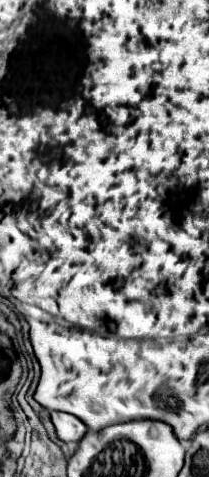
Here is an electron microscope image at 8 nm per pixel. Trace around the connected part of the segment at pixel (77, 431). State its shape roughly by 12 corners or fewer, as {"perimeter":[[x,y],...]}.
{"perimeter":[[53,411],[51,421],[61,441],[79,441],[87,427],[71,413]]}

